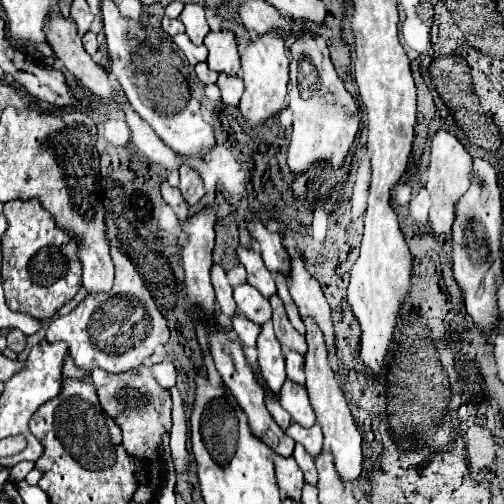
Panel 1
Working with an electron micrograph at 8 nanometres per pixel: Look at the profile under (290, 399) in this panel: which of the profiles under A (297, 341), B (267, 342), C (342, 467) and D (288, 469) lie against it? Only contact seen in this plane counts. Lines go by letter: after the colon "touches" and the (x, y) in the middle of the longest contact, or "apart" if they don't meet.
A: apart
B: touches (280, 386)
C: touches (310, 403)
D: apart

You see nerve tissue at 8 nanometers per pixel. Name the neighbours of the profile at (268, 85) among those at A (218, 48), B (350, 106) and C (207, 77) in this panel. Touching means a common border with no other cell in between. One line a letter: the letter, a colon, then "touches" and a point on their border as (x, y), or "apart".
A: touches (239, 62)
B: touches (289, 76)
C: apart

